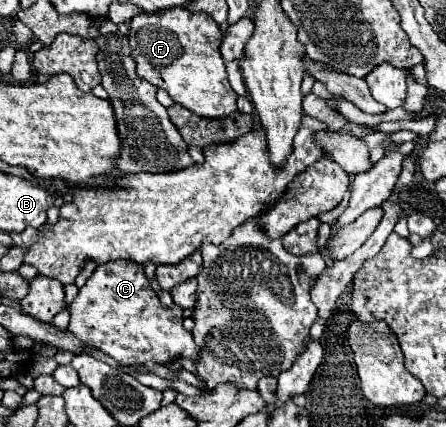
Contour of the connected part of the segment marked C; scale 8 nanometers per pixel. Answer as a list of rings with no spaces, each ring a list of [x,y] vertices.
[[[109,261],[99,265],[87,283],[79,289],[75,301],[69,305],[71,323],[69,331],[87,345],[107,353],[123,365],[143,363],[171,363],[179,357],[197,359],[199,347],[193,335],[183,329],[183,309],[177,305],[165,309],[157,293],[147,287],[143,267],[127,261]]]

